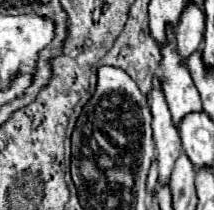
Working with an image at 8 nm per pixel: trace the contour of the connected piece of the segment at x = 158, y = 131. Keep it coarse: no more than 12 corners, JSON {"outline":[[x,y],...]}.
{"outline":[[161,80],[149,92],[159,184],[169,182],[181,138]]}

